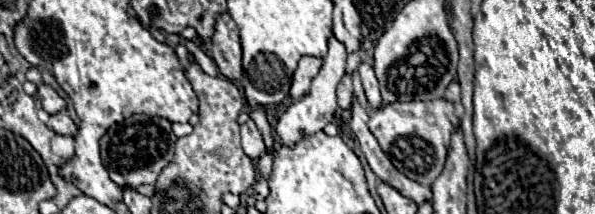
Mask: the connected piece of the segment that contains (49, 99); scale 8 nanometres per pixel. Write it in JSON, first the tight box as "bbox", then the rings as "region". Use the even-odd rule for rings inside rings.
{"bbox":[37,84,67,114],"region":[[[41,84],[41,86],[39,86],[37,96],[39,96],[39,100],[41,100],[43,110],[47,110],[49,114],[57,114],[57,112],[61,112],[61,110],[67,106],[67,102],[65,102],[51,86],[47,86],[47,84]]]}

